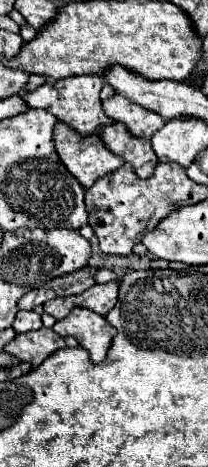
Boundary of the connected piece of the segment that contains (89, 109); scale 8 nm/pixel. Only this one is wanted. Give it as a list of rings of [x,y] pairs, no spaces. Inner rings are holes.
[[[77,75],[77,77],[59,79],[59,81],[45,81],[35,91],[25,93],[21,97],[31,109],[49,111],[51,115],[57,117],[57,121],[73,127],[79,135],[83,133],[87,137],[91,133],[97,133],[97,129],[101,129],[103,125],[111,125],[111,121],[105,117],[103,107],[101,107],[101,99],[99,99],[101,87],[103,87],[101,77],[97,77],[97,75]]]

